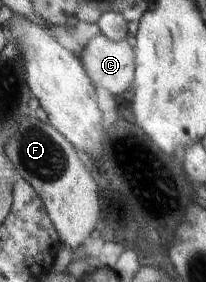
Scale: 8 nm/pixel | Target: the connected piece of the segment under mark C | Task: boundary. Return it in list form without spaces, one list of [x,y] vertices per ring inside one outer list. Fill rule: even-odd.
[[[98,33],[79,54],[88,76],[112,94],[122,94],[135,80],[134,52],[126,39],[113,41]]]

